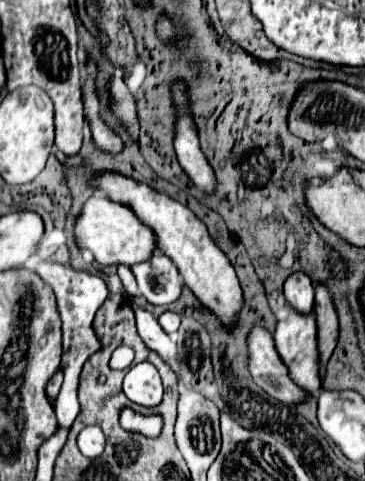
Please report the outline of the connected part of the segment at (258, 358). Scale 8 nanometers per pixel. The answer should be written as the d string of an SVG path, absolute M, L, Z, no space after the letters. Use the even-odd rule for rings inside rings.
M254 329L248 339L250 349L250 375L258 387L262 387L270 397L282 403L304 403L310 393L300 389L284 367L282 357L276 353L274 337L266 329Z

